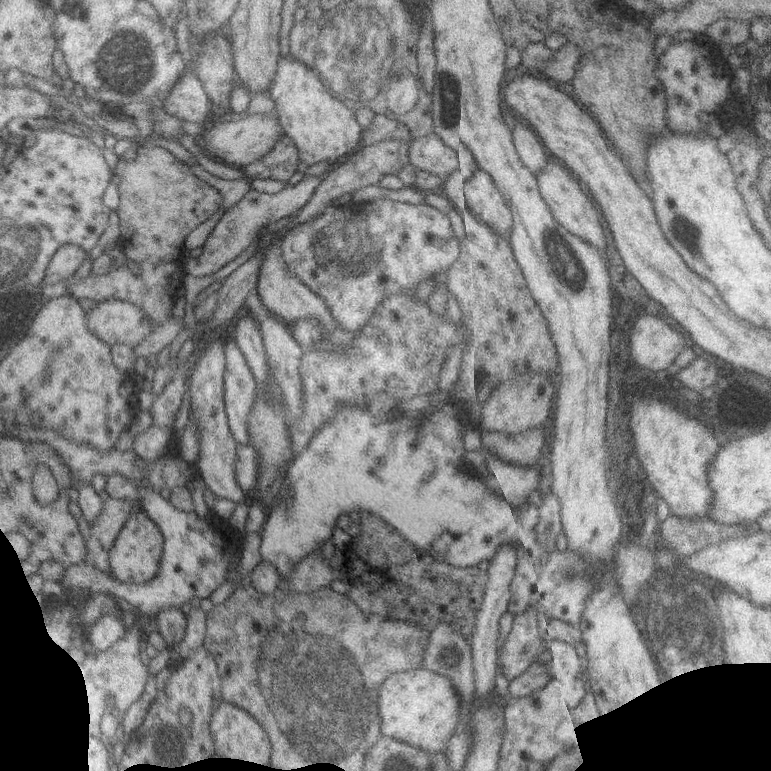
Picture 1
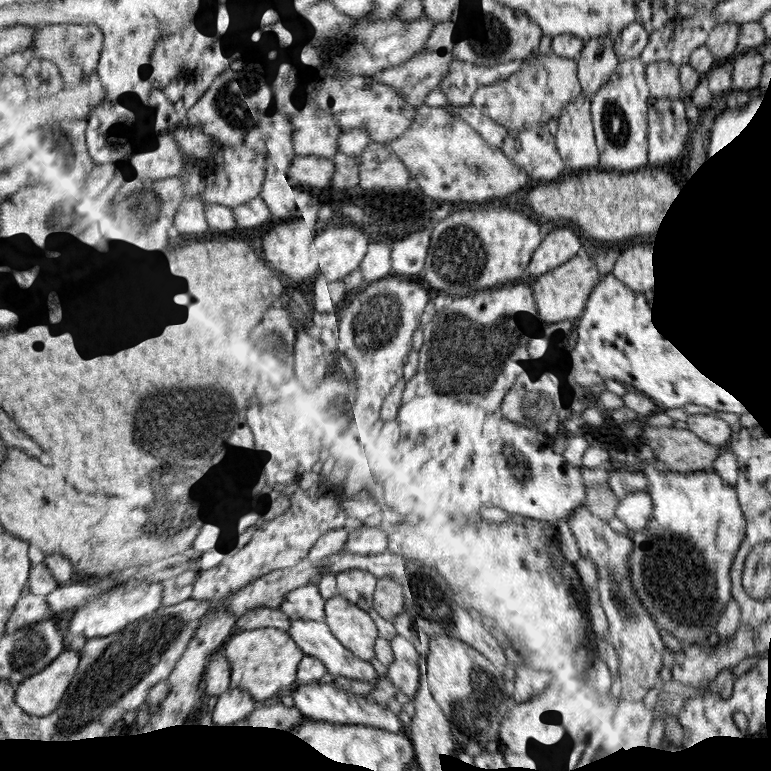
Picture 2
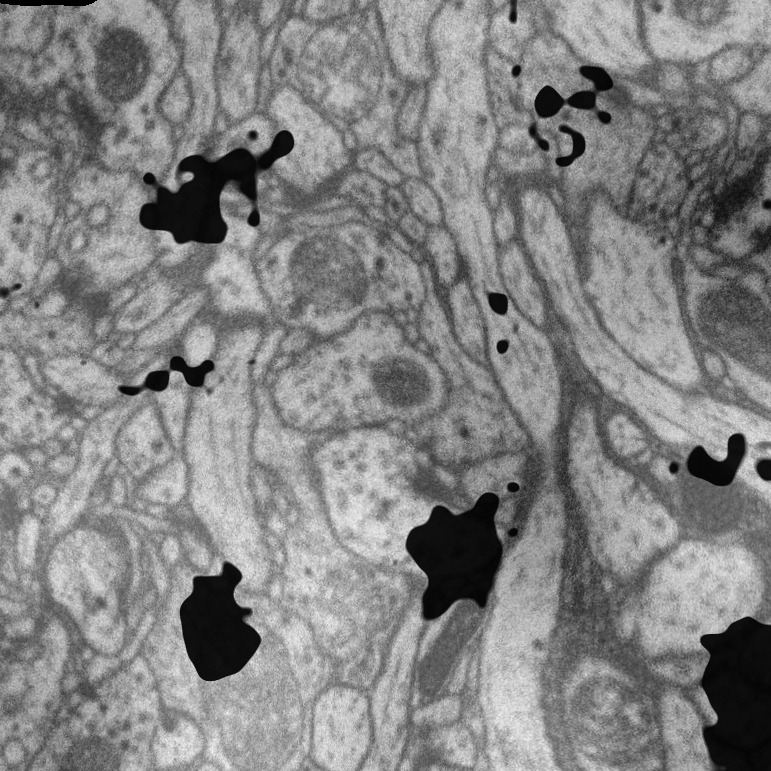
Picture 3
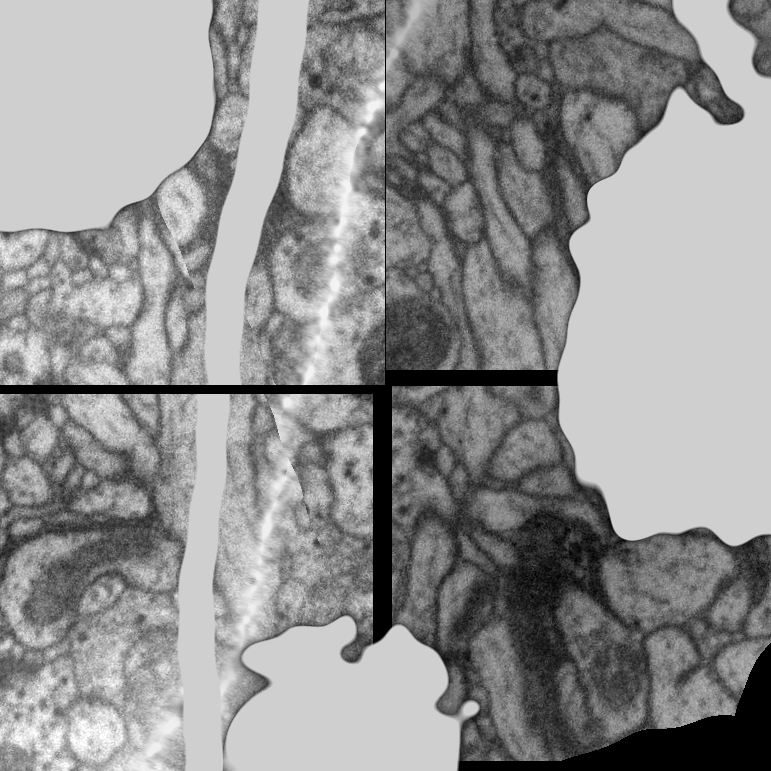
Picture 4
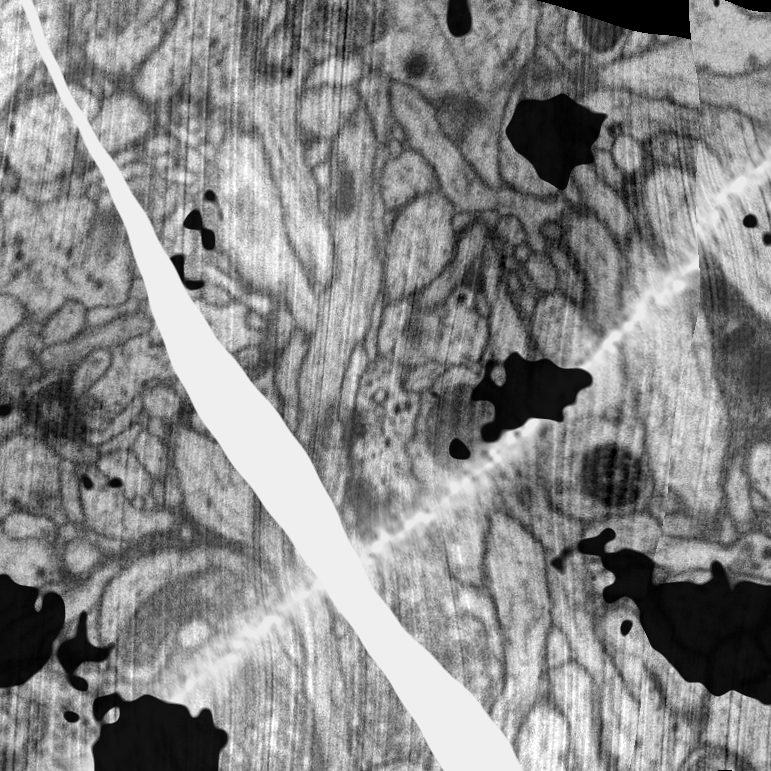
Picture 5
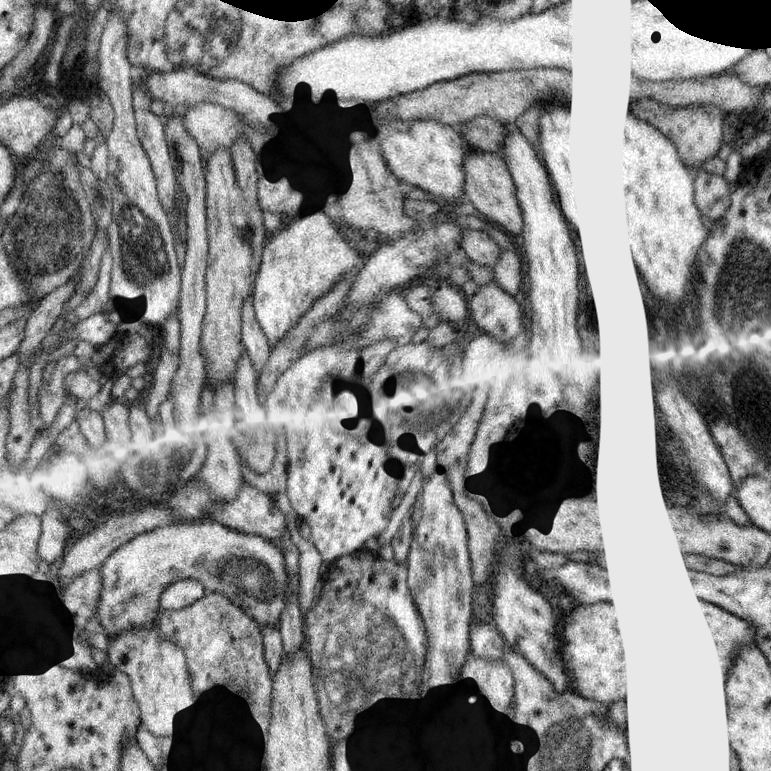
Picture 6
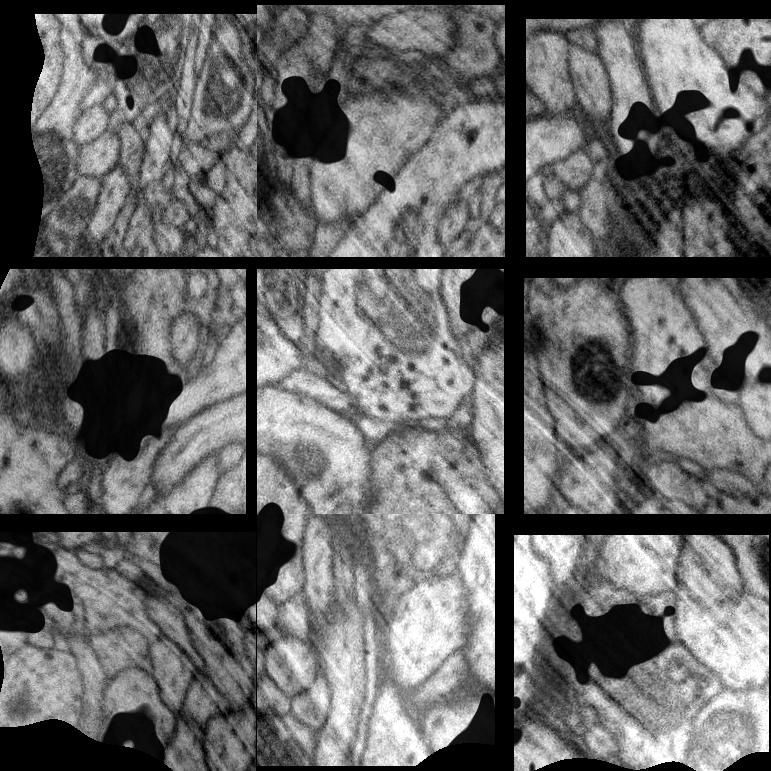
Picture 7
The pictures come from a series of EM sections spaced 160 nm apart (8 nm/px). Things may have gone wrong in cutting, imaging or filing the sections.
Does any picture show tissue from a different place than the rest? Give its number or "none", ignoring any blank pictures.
2

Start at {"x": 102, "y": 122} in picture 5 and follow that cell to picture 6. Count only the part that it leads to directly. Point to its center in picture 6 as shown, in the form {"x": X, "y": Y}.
{"x": 22, "y": 124}

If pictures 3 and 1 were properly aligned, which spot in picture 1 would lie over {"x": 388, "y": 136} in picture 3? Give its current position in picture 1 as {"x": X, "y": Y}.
{"x": 404, "y": 111}

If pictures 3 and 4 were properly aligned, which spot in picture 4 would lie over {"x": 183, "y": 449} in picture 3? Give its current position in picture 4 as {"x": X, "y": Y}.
{"x": 159, "y": 475}

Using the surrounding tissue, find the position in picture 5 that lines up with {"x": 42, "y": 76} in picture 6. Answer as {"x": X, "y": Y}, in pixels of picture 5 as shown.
{"x": 163, "y": 68}

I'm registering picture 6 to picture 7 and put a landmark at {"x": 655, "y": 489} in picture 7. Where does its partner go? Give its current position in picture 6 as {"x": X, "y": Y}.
{"x": 575, "y": 586}

